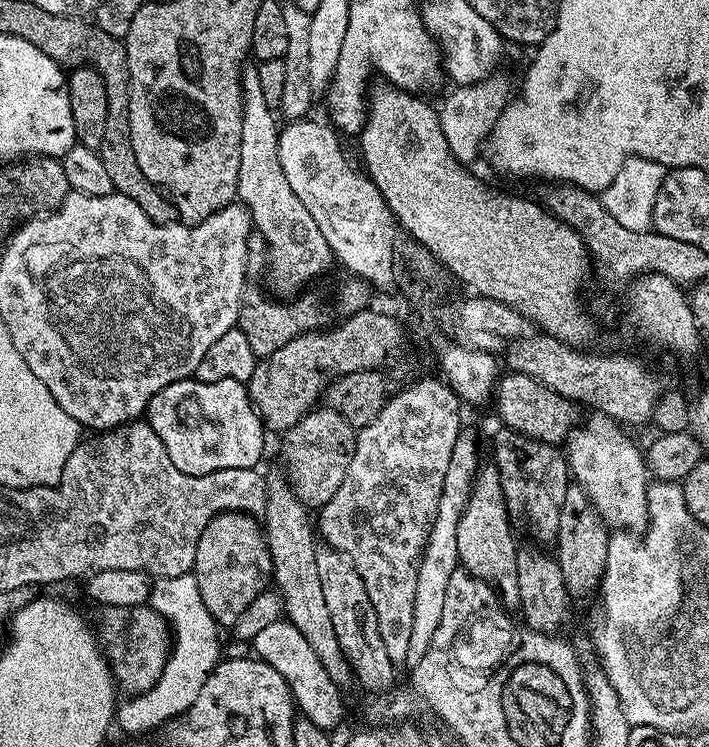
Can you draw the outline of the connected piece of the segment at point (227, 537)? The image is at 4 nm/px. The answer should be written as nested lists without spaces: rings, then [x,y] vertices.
[[[219,512],[202,530],[192,572],[206,610],[217,625],[235,625],[237,618],[269,587],[272,559],[261,521],[246,512]]]

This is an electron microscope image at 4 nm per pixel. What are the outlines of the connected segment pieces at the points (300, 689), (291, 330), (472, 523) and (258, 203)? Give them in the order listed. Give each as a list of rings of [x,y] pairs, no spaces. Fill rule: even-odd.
[[[287,618],[270,622],[270,626],[263,628],[259,634],[254,634],[250,641],[255,659],[265,660],[292,688],[292,698],[296,701],[299,715],[303,719],[314,722],[314,726],[325,730],[333,730],[340,724],[344,716],[344,700],[342,690],[332,681],[330,674],[326,674],[326,666],[318,662],[318,654],[310,647],[310,642],[302,638],[298,626],[294,626]]]
[[[348,274],[345,277],[345,280],[340,280],[337,284],[321,283],[316,286],[321,288],[313,287],[291,302],[267,300],[260,293],[258,285],[249,283],[246,288],[246,299],[240,305],[238,326],[250,341],[250,350],[254,350],[258,358],[269,356],[274,354],[274,350],[278,350],[278,346],[286,346],[286,342],[290,342],[295,336],[331,329],[337,322],[365,311],[369,307],[368,299],[374,295],[373,289],[367,280],[362,280],[359,276]]]
[[[485,463],[472,484],[472,493],[458,522],[459,567],[474,578],[485,580],[500,597],[501,605],[508,610],[520,608],[516,553],[518,541],[512,533],[512,524],[514,525],[514,520],[508,514],[508,503],[502,490],[500,474],[495,463]]]
[[[248,66],[241,71],[240,89],[244,109],[236,195],[251,214],[255,231],[266,245],[266,276],[268,272],[269,282],[276,287],[275,295],[296,298],[306,286],[324,278],[319,276],[326,275],[332,264],[334,268],[330,242],[326,242],[322,230],[318,230],[318,222],[314,222],[310,210],[298,202],[298,194],[290,190],[290,182],[286,182],[286,174],[282,174],[282,162],[278,158],[280,128],[276,124],[277,113],[266,106],[262,86],[258,83],[258,67]]]

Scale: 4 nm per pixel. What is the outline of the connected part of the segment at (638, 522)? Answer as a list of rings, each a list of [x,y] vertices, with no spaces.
[[[603,414],[592,415],[571,433],[566,442],[571,479],[588,493],[609,529],[643,533],[648,527],[650,473],[642,448],[632,442],[617,421]]]

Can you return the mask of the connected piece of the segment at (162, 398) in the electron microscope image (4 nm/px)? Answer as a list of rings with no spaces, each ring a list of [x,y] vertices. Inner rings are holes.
[[[189,378],[187,380],[174,382],[170,386],[158,390],[158,394],[154,394],[154,398],[150,398],[150,402],[146,409],[146,419],[148,424],[154,430],[154,434],[158,434],[158,438],[162,438],[162,446],[166,446],[166,454],[170,454],[170,462],[174,462],[174,466],[178,466],[178,470],[182,470],[182,474],[205,476],[211,472],[217,472],[218,470],[230,470],[231,468],[256,468],[257,465],[259,465],[260,455],[264,452],[264,436],[266,437],[266,429],[260,416],[257,415],[256,409],[252,407],[252,400],[248,397],[245,381],[242,380],[226,378],[222,382],[202,382],[195,378]]]

